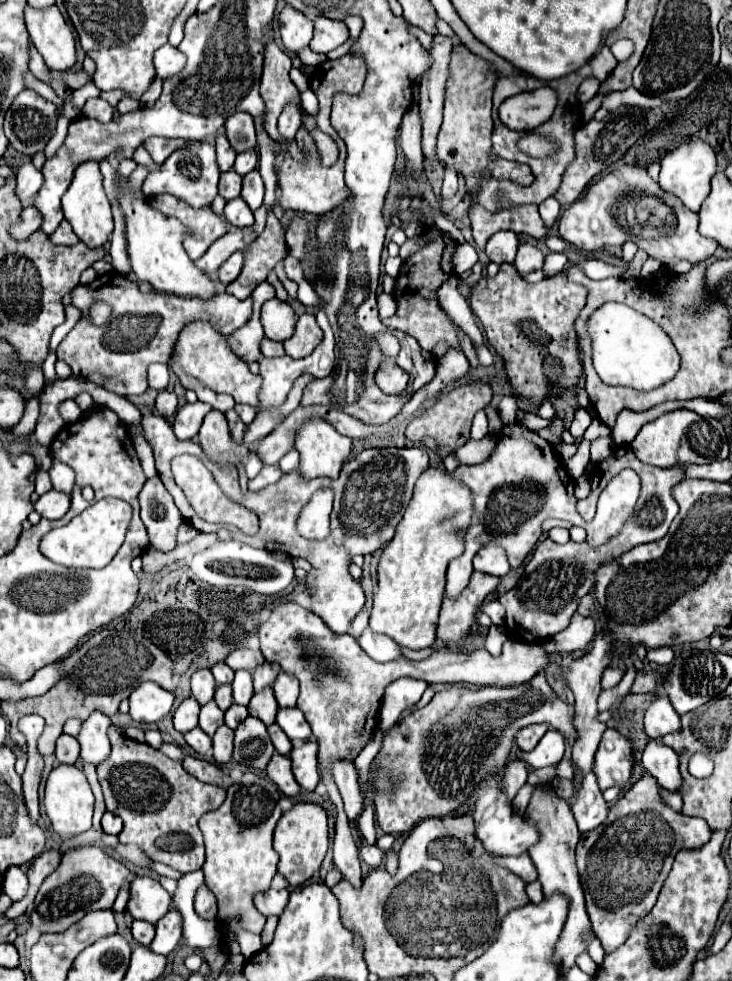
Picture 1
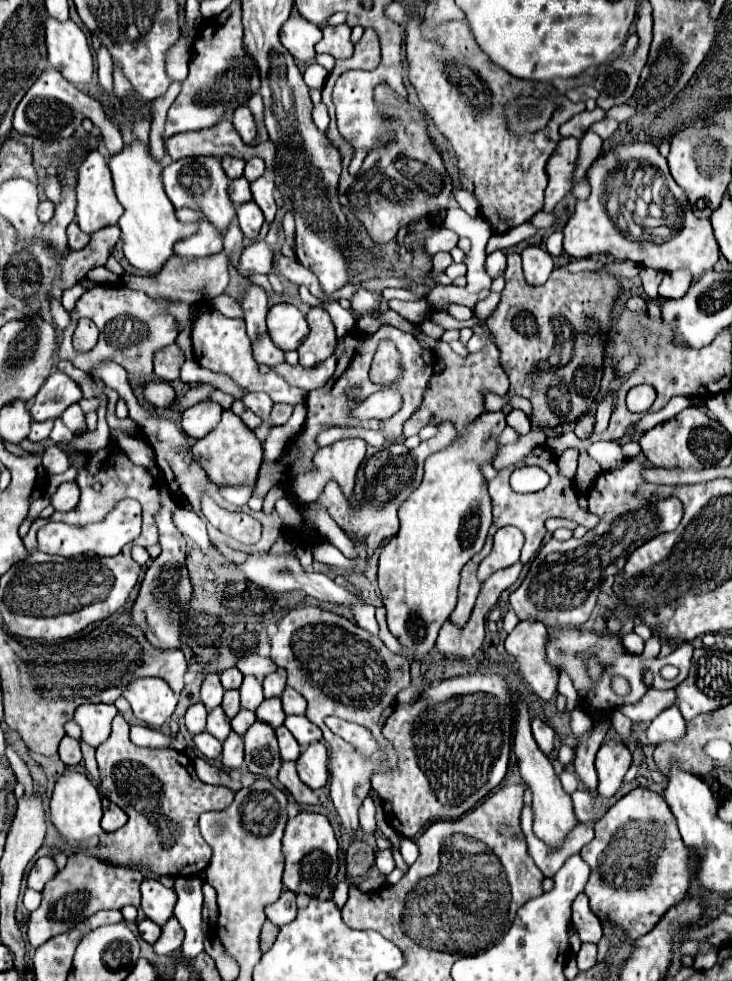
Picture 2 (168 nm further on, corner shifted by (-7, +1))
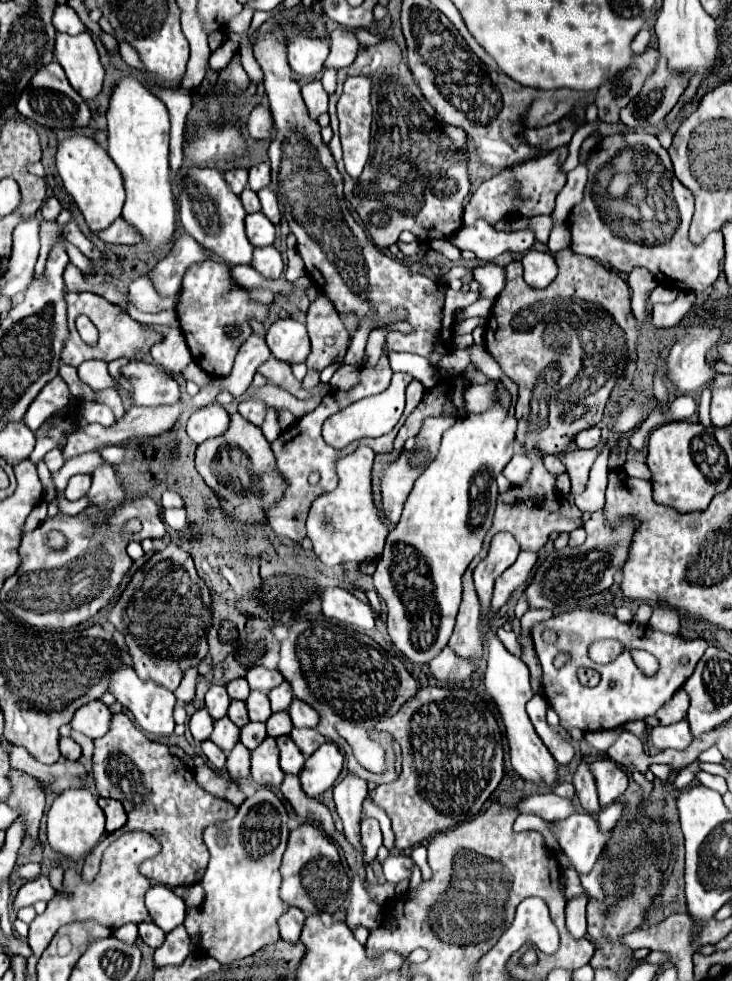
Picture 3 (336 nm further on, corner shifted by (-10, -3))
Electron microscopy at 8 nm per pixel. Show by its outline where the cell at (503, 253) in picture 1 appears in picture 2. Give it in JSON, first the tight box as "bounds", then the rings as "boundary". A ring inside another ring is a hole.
{"bounds":[485,251,507,277],"boundary":[[[493,251],[491,255],[487,255],[485,267],[487,267],[487,273],[489,273],[491,277],[501,275],[501,273],[505,271],[505,265],[507,265],[507,257],[505,257],[503,251]]]}

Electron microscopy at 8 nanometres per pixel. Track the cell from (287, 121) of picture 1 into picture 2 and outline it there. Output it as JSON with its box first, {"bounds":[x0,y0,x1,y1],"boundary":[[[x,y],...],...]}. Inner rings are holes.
{"bounds":[165,121,277,171],"boundary":[[[223,121],[223,123],[219,123],[219,125],[215,125],[215,127],[209,129],[185,132],[169,137],[169,139],[165,141],[165,151],[169,153],[169,157],[171,157],[173,161],[183,159],[183,157],[189,157],[189,155],[213,155],[213,157],[233,155],[233,157],[239,157],[239,159],[243,159],[243,161],[247,161],[247,159],[251,159],[251,157],[261,157],[266,163],[266,168],[274,171],[277,143],[265,141],[265,143],[253,145],[253,147],[251,147],[251,145],[245,145],[245,143],[241,141],[241,137],[237,135],[237,131],[231,127],[231,123],[229,123],[229,121]]]}

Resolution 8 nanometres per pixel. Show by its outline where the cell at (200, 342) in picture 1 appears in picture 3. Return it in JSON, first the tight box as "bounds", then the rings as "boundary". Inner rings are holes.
{"bounds":[176,261,270,377],"boundary":[[[200,261],[196,265],[192,265],[180,285],[178,291],[178,305],[176,305],[176,315],[178,315],[178,323],[180,323],[180,331],[186,337],[186,343],[190,347],[190,353],[194,357],[194,361],[212,377],[224,377],[232,371],[232,363],[234,357],[240,349],[240,345],[252,335],[252,327],[250,321],[256,319],[262,325],[266,323],[268,315],[270,315],[270,305],[264,303],[256,303],[250,299],[248,291],[244,287],[240,287],[232,275],[230,275],[230,265],[220,263],[220,261]]]}

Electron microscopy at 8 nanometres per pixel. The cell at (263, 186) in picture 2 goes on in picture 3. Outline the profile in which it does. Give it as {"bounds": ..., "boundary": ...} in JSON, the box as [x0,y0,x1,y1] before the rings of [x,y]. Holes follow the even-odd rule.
{"bounds":[258,189,280,225],"boundary":[[[262,189],[262,191],[258,193],[258,197],[260,197],[260,203],[262,203],[262,213],[264,213],[274,225],[278,225],[278,223],[280,223],[280,209],[278,209],[278,199],[276,199],[276,195],[274,195],[270,189]]]}

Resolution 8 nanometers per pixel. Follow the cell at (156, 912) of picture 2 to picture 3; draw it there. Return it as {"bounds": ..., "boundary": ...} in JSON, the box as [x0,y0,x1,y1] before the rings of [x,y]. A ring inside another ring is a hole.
{"bounds":[146,885,186,933],"boundary":[[[154,885],[146,893],[146,907],[150,911],[152,921],[166,933],[184,923],[186,903],[168,887]]]}

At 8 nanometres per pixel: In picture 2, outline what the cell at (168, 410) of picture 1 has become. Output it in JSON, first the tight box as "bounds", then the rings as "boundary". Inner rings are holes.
{"bounds":[145,383,175,405],"boundary":[[[147,383],[145,385],[145,397],[151,405],[171,405],[175,401],[175,391],[169,383]]]}

